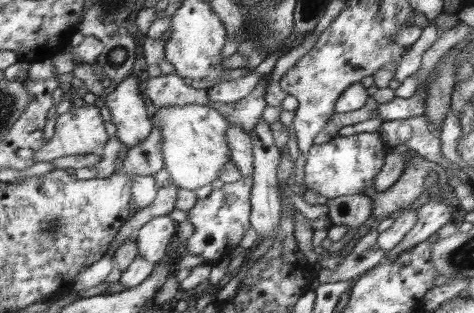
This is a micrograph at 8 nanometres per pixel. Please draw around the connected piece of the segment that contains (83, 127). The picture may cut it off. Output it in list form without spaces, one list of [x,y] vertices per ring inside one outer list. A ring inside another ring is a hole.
[[[100,104],[71,108],[55,116],[55,134],[32,158],[35,162],[52,162],[56,158],[75,155],[97,155],[109,142],[112,129],[101,117]]]

